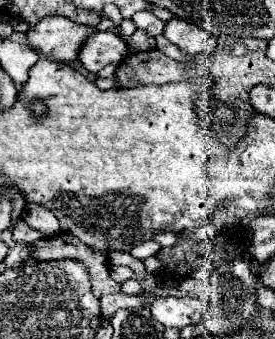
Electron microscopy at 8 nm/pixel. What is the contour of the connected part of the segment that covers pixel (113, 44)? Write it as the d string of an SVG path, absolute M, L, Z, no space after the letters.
M96 31L84 41L78 53L78 61L90 73L98 73L110 63L120 63L128 55L128 45L112 31Z

